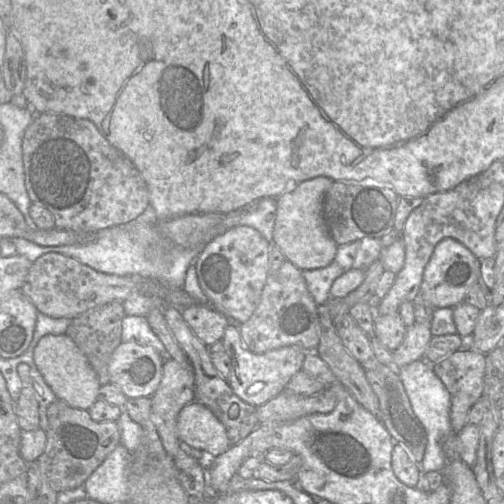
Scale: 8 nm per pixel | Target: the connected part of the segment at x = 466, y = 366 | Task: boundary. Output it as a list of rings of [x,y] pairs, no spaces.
[[[460,349],[432,364],[432,368],[451,395],[450,421],[453,433],[458,434],[465,424],[470,409],[483,395],[486,354]]]

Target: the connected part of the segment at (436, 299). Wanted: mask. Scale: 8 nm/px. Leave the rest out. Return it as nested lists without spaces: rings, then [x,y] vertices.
[[[444,238],[434,248],[427,263],[420,289],[413,300],[415,303],[424,303],[434,309],[451,307],[464,301],[471,286],[480,279],[479,260],[466,246],[452,238]]]

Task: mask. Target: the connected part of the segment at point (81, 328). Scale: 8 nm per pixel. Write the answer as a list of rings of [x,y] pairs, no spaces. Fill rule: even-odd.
[[[113,301],[90,309],[71,320],[66,333],[87,357],[97,374],[100,385],[110,383],[109,361],[114,350],[122,343],[122,320],[125,313],[124,301]]]

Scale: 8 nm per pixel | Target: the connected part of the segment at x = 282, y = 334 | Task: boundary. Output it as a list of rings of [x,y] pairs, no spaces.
[[[285,260],[279,269],[269,273],[259,304],[251,317],[238,325],[241,339],[254,353],[285,346],[297,346],[307,352],[314,352],[321,334],[318,306],[308,291],[302,270]]]

